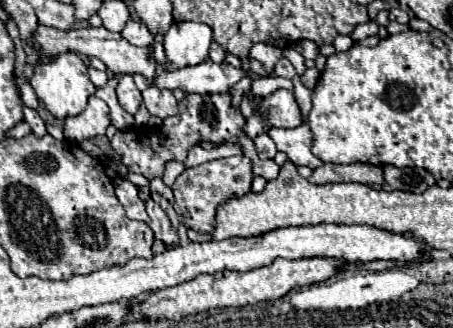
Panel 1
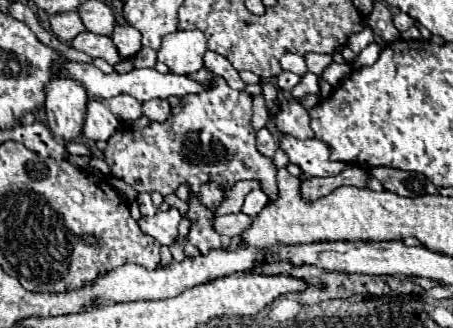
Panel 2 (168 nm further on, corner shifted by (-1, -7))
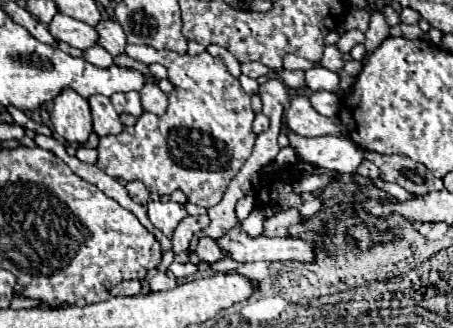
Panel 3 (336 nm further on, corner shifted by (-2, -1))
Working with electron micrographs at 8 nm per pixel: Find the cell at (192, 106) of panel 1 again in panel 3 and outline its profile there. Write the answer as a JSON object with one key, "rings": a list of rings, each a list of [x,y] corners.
{"rings":[[[126,46],[126,54],[138,62],[158,62],[168,70],[168,80],[174,84],[174,92],[168,96],[168,110],[162,116],[142,114],[132,128],[126,128],[118,136],[104,136],[98,144],[98,160],[96,166],[104,170],[112,178],[140,180],[146,184],[150,192],[156,194],[172,194],[174,190],[182,190],[188,202],[210,208],[218,204],[230,184],[230,180],[238,174],[242,164],[250,158],[256,134],[252,132],[254,112],[250,108],[250,96],[242,90],[238,78],[234,78],[222,60],[212,58],[208,52],[198,56],[178,56],[172,50],[154,50],[150,46]]]}

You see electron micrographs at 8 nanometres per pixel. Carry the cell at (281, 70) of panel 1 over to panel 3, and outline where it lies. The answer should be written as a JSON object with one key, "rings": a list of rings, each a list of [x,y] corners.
{"rings":[[[284,70],[284,72],[282,72],[282,82],[284,82],[288,88],[294,88],[294,90],[306,86],[304,72],[302,72],[302,70]]]}

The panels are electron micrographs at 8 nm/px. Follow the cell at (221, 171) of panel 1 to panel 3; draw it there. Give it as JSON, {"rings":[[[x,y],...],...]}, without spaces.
{"rings":[[[202,236],[202,238],[200,238],[198,248],[196,248],[196,254],[198,254],[198,258],[200,258],[202,262],[208,262],[208,264],[218,262],[218,260],[224,258],[224,252],[222,252],[222,250],[218,248],[218,244],[216,244],[212,238],[208,238],[208,236]]]}

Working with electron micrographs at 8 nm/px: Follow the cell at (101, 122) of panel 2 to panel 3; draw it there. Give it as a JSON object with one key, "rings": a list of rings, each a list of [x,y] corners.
{"rings":[[[94,94],[88,98],[90,108],[92,108],[92,118],[94,118],[94,132],[98,136],[108,136],[108,134],[120,134],[122,132],[122,122],[120,116],[116,114],[110,98],[102,94]]]}

